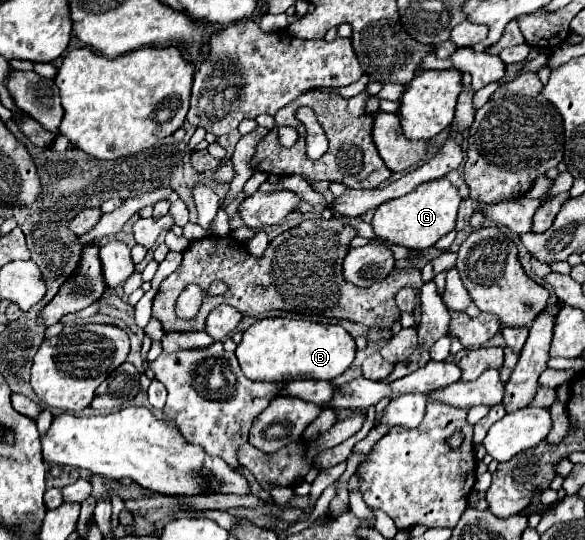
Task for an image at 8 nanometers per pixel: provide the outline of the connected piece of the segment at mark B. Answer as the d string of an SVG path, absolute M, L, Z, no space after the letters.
M264 318L252 324L236 348L236 358L246 378L258 382L288 382L300 378L334 380L356 356L354 338L334 324L316 324L292 318Z

